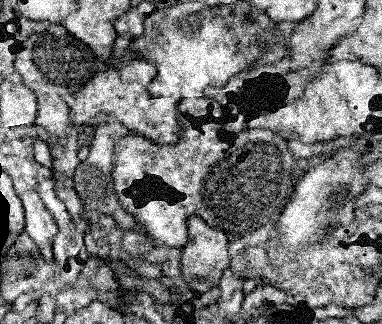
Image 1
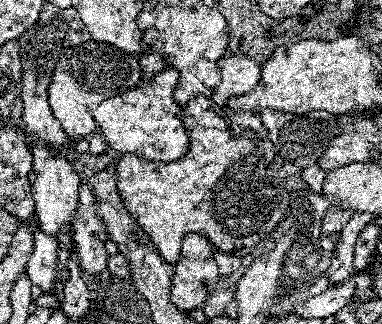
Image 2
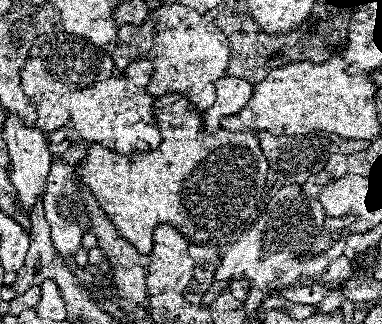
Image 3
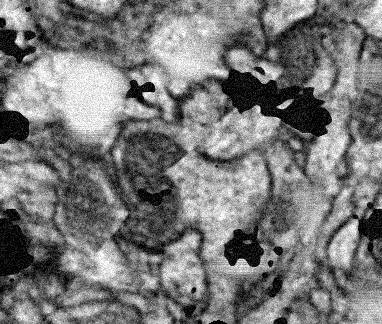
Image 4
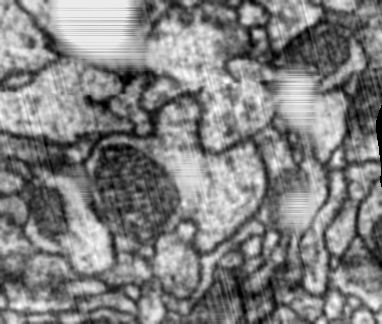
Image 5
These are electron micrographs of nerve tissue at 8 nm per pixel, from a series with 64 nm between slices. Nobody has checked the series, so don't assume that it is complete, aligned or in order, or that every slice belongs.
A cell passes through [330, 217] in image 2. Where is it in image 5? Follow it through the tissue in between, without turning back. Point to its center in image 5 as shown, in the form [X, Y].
[14, 207]

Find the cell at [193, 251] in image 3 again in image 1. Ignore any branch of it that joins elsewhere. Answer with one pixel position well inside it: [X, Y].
[346, 271]

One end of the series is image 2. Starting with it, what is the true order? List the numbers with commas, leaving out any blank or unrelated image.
2, 3, 4, 5, 1

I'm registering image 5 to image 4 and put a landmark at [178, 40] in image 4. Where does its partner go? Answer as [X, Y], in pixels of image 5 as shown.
[183, 48]

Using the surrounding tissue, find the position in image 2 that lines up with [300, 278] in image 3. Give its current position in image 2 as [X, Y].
[296, 294]

